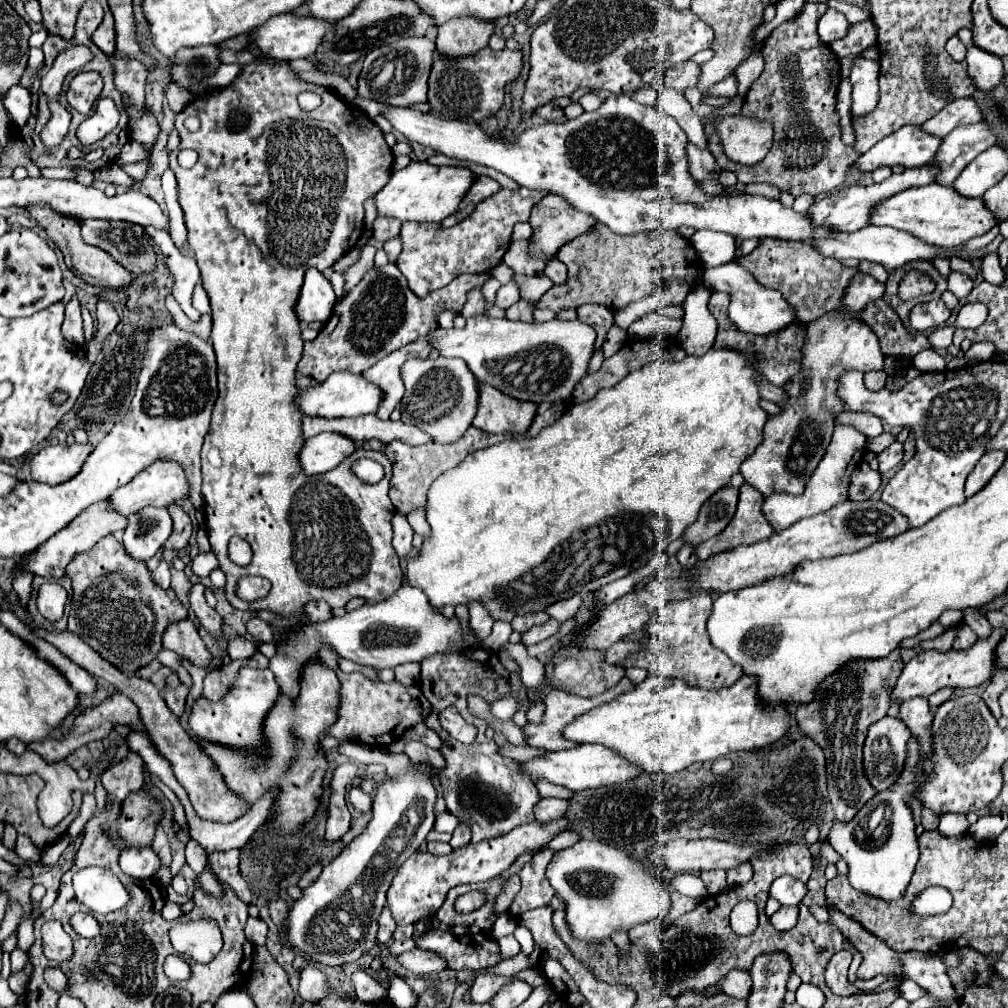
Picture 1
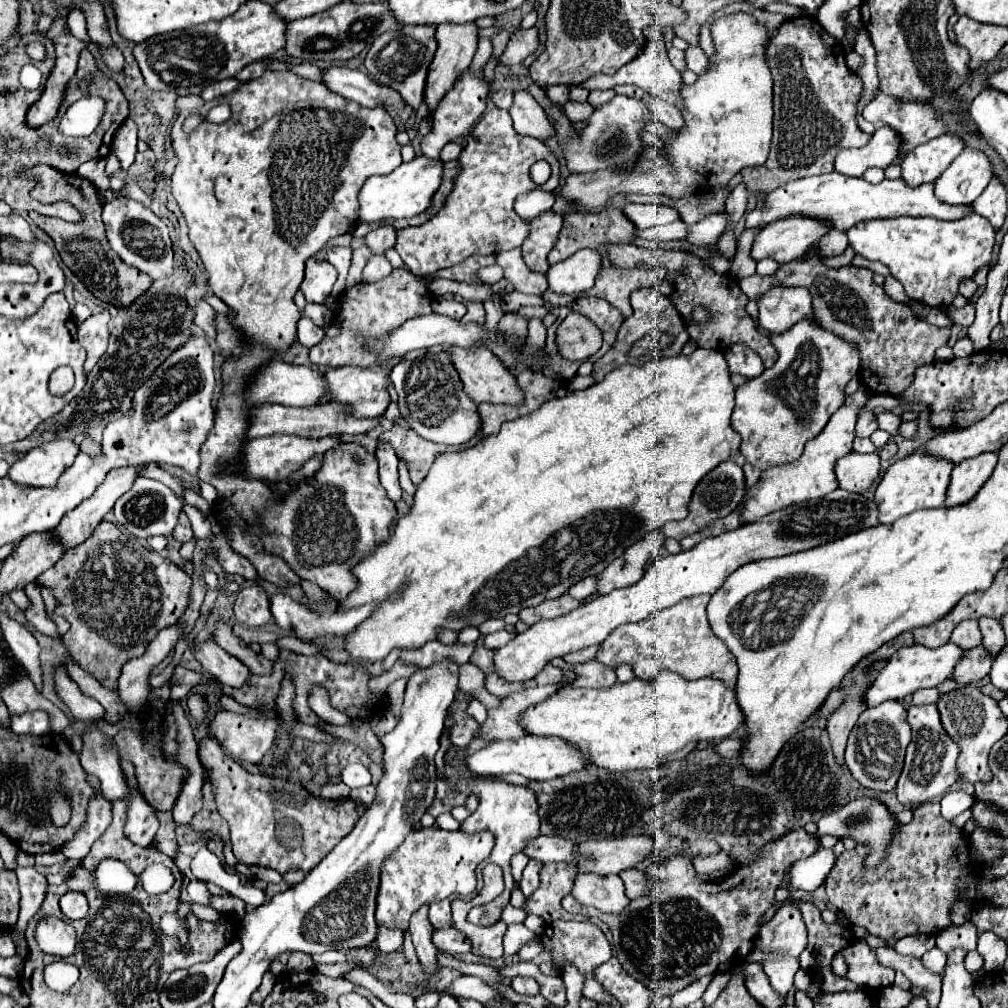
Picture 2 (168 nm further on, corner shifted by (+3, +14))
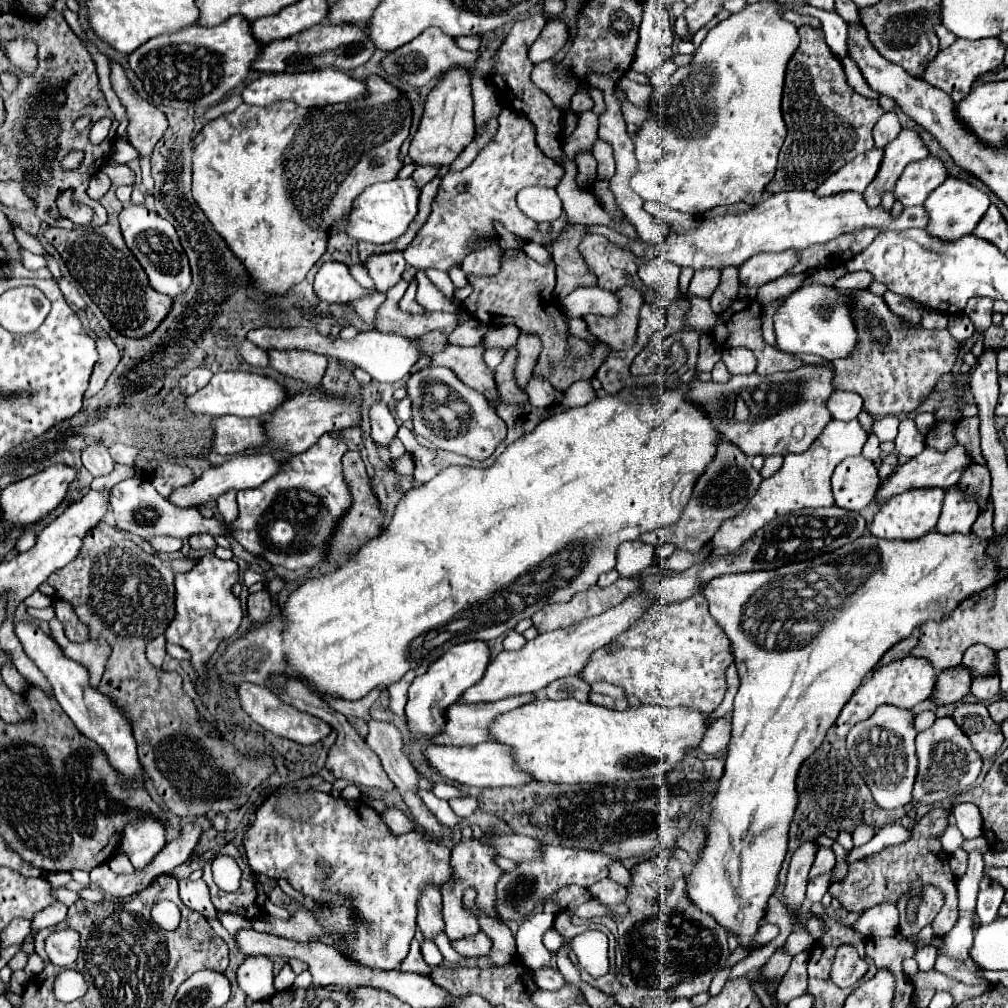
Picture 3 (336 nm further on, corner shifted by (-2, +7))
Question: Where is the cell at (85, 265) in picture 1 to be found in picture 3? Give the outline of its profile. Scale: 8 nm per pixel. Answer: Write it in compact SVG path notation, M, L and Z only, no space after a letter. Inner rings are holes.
M110 160L102 168L106 169L106 174L113 184L109 193L101 199L103 207L107 209L109 221L101 227L73 229L73 231L47 227L45 239L61 253L73 279L87 291L91 301L105 313L105 317L111 321L115 331L119 331L125 337L141 339L141 337L147 337L149 333L153 333L161 325L161 321L169 315L173 299L163 293L157 293L149 285L149 279L147 279L143 267L139 265L135 255L127 249L125 239L121 235L119 213L121 213L123 205L117 199L115 189L119 185L133 185L133 181L135 181L133 169L129 165L121 165L113 160Z

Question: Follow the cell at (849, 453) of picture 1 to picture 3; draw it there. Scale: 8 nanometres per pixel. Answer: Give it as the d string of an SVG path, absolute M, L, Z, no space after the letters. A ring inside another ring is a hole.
M831 419L827 423L825 431L813 441L813 445L807 451L803 451L799 455L797 453L787 455L783 461L783 467L773 477L761 481L761 487L757 489L755 497L751 497L747 507L739 515L723 521L723 525L719 527L719 531L715 533L715 537L711 541L713 549L723 547L727 551L737 551L763 525L767 525L771 519L775 519L783 513L791 513L791 511L805 509L805 507L831 507L833 505L831 475L833 475L835 467L845 457L861 453L865 441L867 441L867 431L861 427L861 423L857 419L853 419L849 423Z

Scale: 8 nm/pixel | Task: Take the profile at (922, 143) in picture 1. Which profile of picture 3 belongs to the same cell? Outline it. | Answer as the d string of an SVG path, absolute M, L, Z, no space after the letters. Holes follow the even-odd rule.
M873 147L863 157L855 157L855 161L849 161L843 169L839 169L827 181L823 181L823 185L815 189L815 195L827 197L827 195L845 193L845 191L863 193L867 185L873 181L875 173L879 171L881 159L883 159L883 151Z

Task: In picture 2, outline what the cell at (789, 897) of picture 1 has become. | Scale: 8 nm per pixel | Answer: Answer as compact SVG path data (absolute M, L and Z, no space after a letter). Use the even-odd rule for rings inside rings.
M820 848L810 858L794 862L788 870L790 888L792 890L808 890L808 892L816 890L828 876L828 872L832 870L834 860L836 860L836 856L832 854L832 850Z

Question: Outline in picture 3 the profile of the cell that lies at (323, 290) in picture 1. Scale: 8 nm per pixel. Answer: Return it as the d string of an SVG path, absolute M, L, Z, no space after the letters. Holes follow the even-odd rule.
M327 261L315 275L315 293L327 303L349 303L367 295L367 291L351 277L349 267L339 261Z

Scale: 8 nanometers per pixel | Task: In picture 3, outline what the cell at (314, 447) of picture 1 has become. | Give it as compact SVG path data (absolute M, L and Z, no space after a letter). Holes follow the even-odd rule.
M269 453L265 455L239 455L239 457L231 457L227 463L219 465L219 467L209 467L199 479L195 479L191 485L185 487L177 487L167 501L179 509L191 509L191 507L201 507L207 501L213 501L219 497L219 493L225 493L227 489L253 489L259 487L263 481L267 481L269 477L273 477L273 473L279 469L279 461L273 459Z

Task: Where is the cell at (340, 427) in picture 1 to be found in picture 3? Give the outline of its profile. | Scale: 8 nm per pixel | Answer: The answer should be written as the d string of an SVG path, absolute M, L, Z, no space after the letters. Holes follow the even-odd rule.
M217 417L211 421L213 439L209 449L219 455L237 455L245 449L261 447L265 437L261 435L261 421L259 419L245 419L245 417Z

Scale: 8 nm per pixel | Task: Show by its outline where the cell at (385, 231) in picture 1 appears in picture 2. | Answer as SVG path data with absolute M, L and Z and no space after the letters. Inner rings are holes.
M390 224L378 226L376 230L370 230L366 234L366 246L374 250L374 254L384 254L384 250L392 248L396 242L396 230Z

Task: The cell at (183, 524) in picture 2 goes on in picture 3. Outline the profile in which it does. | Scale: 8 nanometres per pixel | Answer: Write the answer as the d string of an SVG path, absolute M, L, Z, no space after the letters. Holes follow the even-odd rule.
M196 534L189 539L189 545L195 550L200 549L215 549L216 542L213 536L209 534Z

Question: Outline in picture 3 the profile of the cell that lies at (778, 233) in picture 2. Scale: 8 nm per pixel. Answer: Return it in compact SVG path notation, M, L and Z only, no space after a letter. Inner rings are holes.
M797 251L787 253L759 253L745 261L739 269L739 283L747 287L761 287L785 275L795 265Z

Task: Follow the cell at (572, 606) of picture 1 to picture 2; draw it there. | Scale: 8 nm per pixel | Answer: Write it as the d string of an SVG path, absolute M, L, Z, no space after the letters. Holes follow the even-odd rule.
M584 578L584 580L580 580L578 584L574 584L570 590L568 590L568 594L572 596L572 598L576 598L576 600L584 600L584 598L588 598L592 592L596 590L596 578Z

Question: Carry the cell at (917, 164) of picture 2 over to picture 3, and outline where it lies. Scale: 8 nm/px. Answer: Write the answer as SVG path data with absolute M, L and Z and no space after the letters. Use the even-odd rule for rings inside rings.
M925 157L905 167L893 189L893 195L903 203L903 207L923 205L927 195L937 189L945 179L945 165L935 157Z

